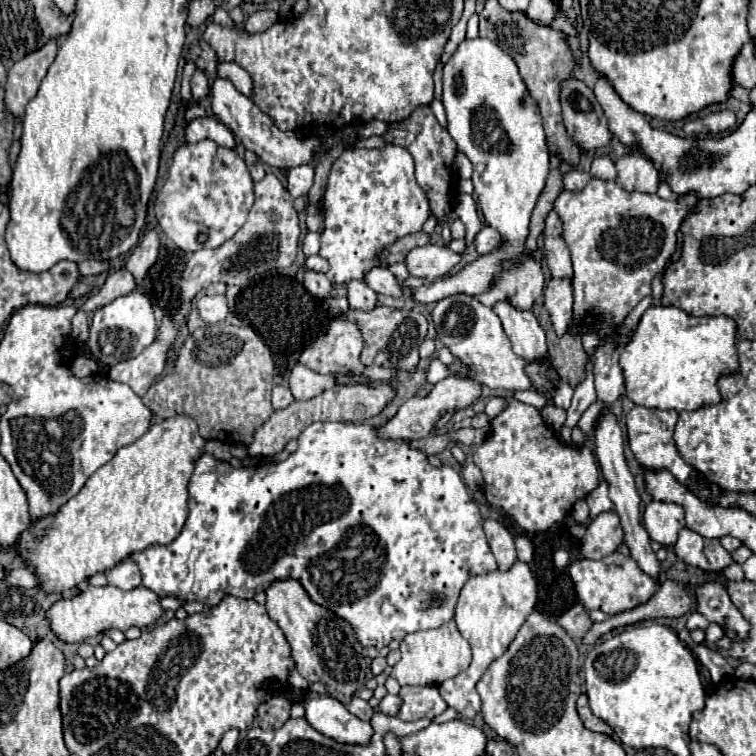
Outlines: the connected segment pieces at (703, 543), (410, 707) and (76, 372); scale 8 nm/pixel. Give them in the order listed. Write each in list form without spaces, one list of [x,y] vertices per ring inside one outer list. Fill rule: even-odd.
[[[682,529],[674,545],[674,553],[680,561],[704,571],[722,571],[732,563],[730,553],[718,539],[706,539],[690,529]]]
[[[402,687],[400,697],[404,701],[398,713],[402,721],[418,721],[424,717],[434,719],[448,707],[436,687]]]
[[[78,357],[78,359],[74,359],[70,363],[70,371],[72,371],[74,377],[82,379],[82,377],[88,377],[88,375],[96,373],[98,371],[98,363],[94,359],[90,359],[90,357]]]

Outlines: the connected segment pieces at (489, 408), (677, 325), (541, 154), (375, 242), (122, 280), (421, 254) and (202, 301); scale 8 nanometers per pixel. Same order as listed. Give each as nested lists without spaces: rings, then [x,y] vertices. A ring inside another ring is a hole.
[[[496,395],[496,397],[492,397],[492,399],[486,403],[486,415],[488,415],[490,419],[494,419],[494,417],[498,417],[506,407],[508,407],[508,401],[506,401],[504,397]]]
[[[652,305],[640,317],[634,335],[620,353],[620,367],[624,371],[626,397],[636,405],[650,409],[674,409],[674,411],[694,411],[708,403],[718,403],[720,393],[716,381],[722,373],[738,369],[736,357],[736,323],[730,317],[692,317],[678,307]]]
[[[484,37],[464,39],[444,65],[442,83],[442,105],[446,109],[448,133],[456,141],[458,151],[472,161],[472,183],[474,193],[478,195],[478,205],[486,223],[500,231],[502,245],[488,255],[480,255],[480,259],[458,271],[454,277],[414,291],[414,297],[420,303],[440,301],[456,293],[480,295],[492,285],[494,273],[500,271],[502,263],[516,259],[524,251],[530,215],[550,171],[550,153],[536,101],[528,95],[528,87],[514,59],[496,43]],[[476,123],[480,123],[480,127],[500,127],[504,135],[508,135],[508,143],[512,143],[512,147],[508,147],[508,151],[484,151],[484,147],[480,147],[480,139],[476,139]]]
[[[388,143],[384,149],[346,149],[346,151],[332,163],[328,187],[326,187],[326,193],[324,193],[322,211],[324,211],[324,229],[322,229],[322,233],[320,233],[320,243],[322,243],[320,255],[330,263],[330,271],[328,271],[326,275],[328,275],[328,279],[330,279],[332,283],[350,283],[352,279],[364,281],[364,271],[370,271],[372,267],[388,267],[388,265],[380,259],[380,255],[386,251],[386,247],[390,247],[390,245],[396,243],[398,239],[422,231],[422,225],[424,225],[426,219],[430,217],[430,203],[428,203],[426,191],[416,183],[416,177],[414,177],[414,159],[412,159],[412,155],[410,155],[404,147],[398,147],[398,145]]]
[[[128,269],[112,271],[112,273],[108,275],[106,283],[102,285],[102,289],[100,289],[96,295],[88,297],[86,303],[84,303],[80,309],[84,309],[86,313],[92,313],[94,309],[98,309],[98,307],[102,307],[102,305],[106,305],[106,303],[112,303],[112,301],[118,299],[120,295],[128,295],[128,293],[132,293],[134,289],[136,289],[136,281],[134,281],[134,277],[132,277],[132,273],[130,273]]]
[[[424,245],[416,247],[406,255],[406,267],[412,277],[438,279],[448,275],[462,261],[460,253],[450,251],[446,245]]]
[[[202,295],[197,302],[198,311],[200,311],[200,317],[214,325],[214,323],[220,323],[224,321],[226,313],[228,313],[228,305],[226,305],[226,297],[224,295]]]

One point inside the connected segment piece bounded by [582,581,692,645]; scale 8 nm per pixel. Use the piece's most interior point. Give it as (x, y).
(672, 599)

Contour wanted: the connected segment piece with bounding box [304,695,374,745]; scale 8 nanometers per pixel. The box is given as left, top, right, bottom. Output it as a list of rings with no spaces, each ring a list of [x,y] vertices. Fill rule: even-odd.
[[[320,695],[304,703],[306,721],[318,729],[322,735],[336,739],[340,743],[366,745],[372,737],[372,725],[354,717],[340,701]]]

